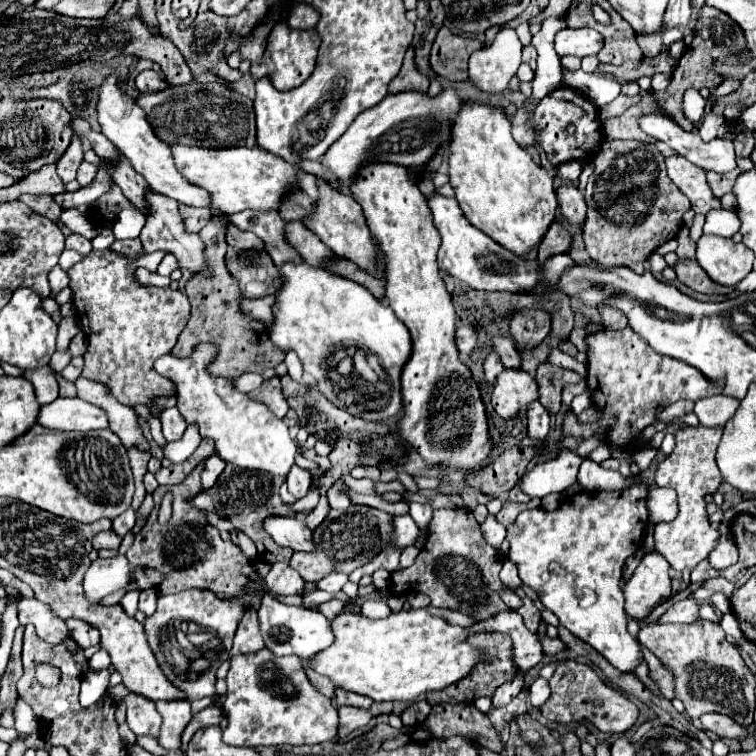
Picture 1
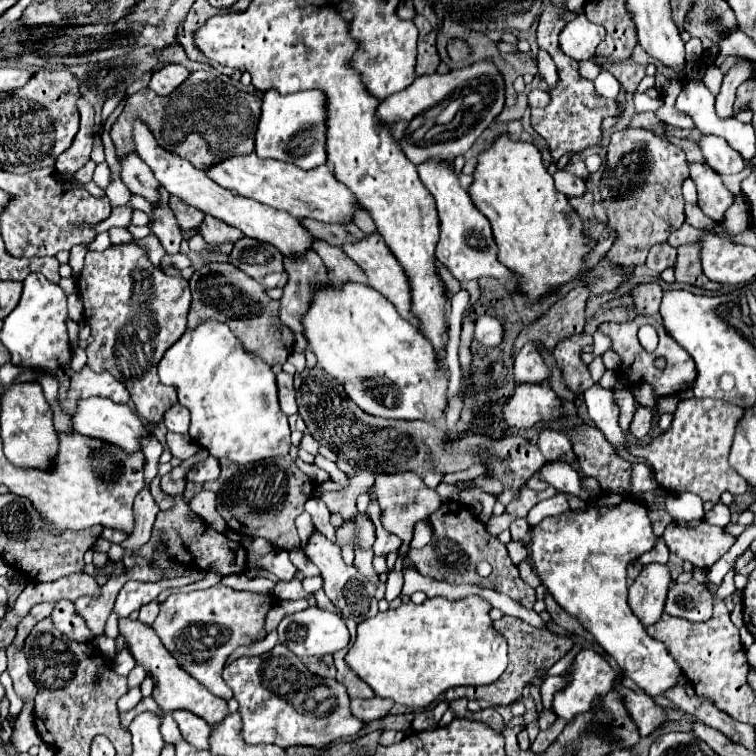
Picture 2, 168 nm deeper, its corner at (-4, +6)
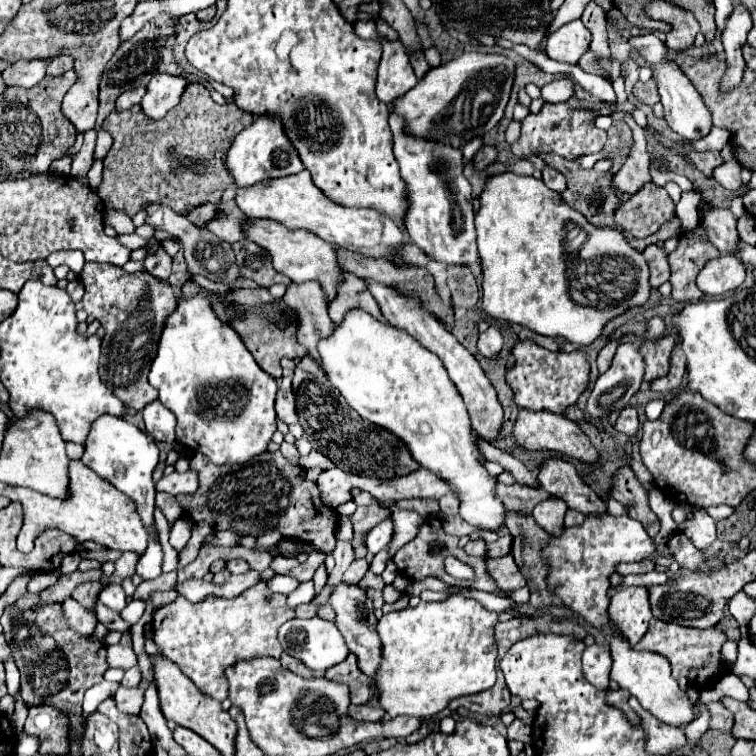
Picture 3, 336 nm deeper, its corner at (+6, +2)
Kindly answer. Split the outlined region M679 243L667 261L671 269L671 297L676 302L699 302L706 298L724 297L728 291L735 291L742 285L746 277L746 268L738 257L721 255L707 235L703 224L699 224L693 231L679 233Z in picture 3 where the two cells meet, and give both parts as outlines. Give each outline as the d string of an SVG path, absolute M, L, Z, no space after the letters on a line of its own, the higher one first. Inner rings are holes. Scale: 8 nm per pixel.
M699 224L693 231L679 233L679 243L667 261L671 269L671 297L676 302L699 302L705 299L696 284L697 276L711 259L721 256L707 235L703 224Z
M721 255L711 259L697 276L696 284L704 297L724 297L728 291L735 291L746 277L746 268L738 257Z

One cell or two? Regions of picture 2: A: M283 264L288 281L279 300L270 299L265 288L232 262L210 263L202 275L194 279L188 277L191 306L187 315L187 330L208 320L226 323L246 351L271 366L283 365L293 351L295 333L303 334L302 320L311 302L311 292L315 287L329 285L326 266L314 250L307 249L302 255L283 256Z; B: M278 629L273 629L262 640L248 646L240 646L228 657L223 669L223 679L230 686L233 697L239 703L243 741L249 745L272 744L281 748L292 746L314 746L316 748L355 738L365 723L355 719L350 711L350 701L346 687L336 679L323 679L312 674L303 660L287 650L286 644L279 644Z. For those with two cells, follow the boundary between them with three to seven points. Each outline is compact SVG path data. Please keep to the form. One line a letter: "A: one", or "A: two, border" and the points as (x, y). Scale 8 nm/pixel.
A: two, border (279, 300), (278, 318), (294, 334)
B: two, border (278, 644), (258, 656), (241, 655), (225, 667)

